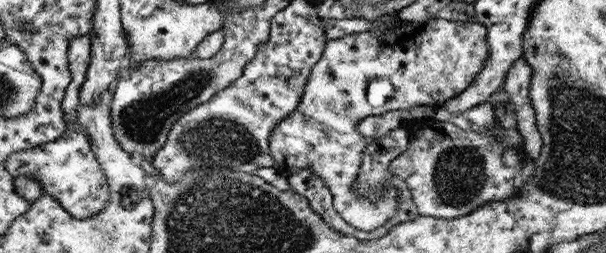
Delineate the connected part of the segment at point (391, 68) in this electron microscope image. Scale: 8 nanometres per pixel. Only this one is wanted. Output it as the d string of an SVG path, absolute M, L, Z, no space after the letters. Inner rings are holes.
M430 17L428 21L424 22L405 22L400 29L394 29L388 33L370 30L328 41L321 60L313 67L306 81L301 104L273 129L269 149L276 163L275 168L287 177L300 173L304 169L312 169L318 177L325 179L333 193L333 205L337 212L350 225L359 230L369 232L387 226L398 208L396 188L387 188L382 198L377 201L370 201L370 198L354 194L352 189L362 163L362 153L367 145L364 141L365 136L359 130L359 125L366 117L372 117L384 111L412 109L418 106L438 107L445 104L446 101L460 95L470 84L474 83L478 72L482 70L482 66L486 65L488 54L490 50L487 45L486 26L480 23L450 21L440 17ZM382 77L390 79L395 92L384 105L375 108L374 105L370 105L370 85L374 85L374 79L382 79Z

